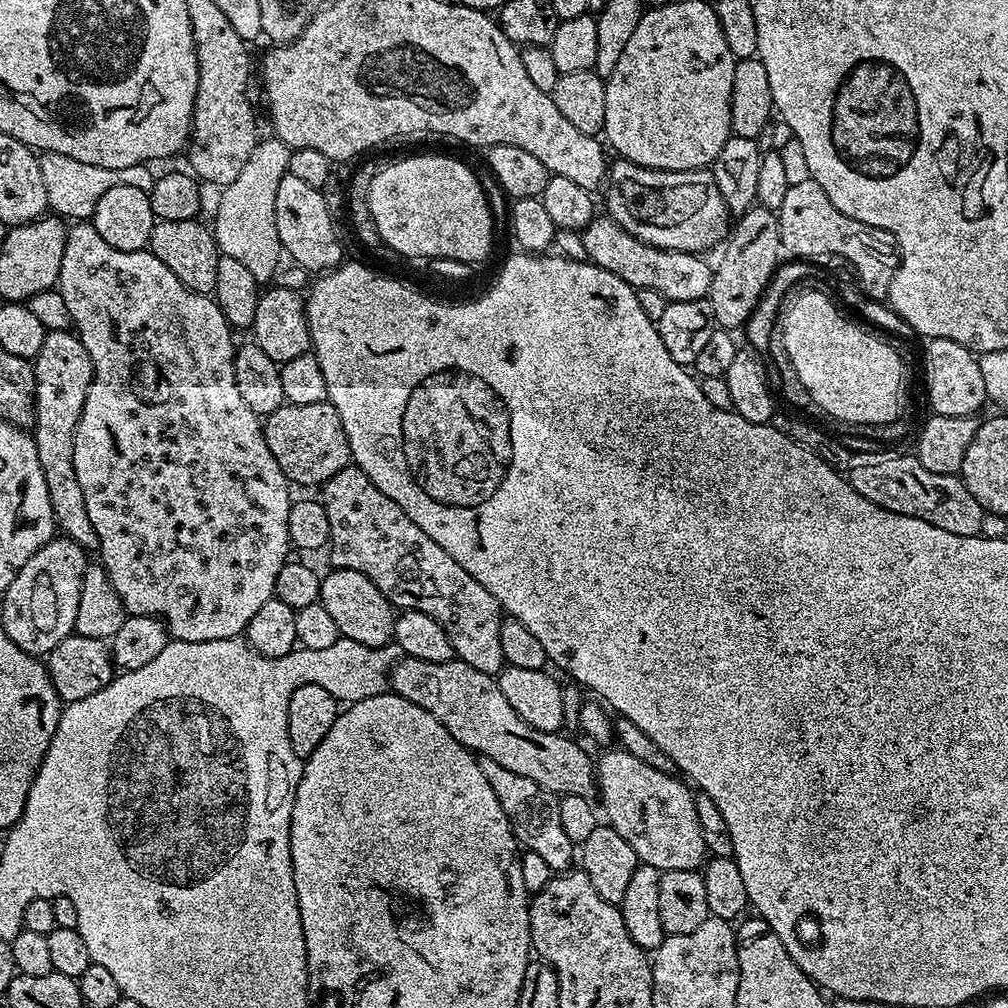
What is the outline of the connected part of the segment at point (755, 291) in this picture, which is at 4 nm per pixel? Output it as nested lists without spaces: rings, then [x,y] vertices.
[[[753,206],[737,220],[740,221],[737,224],[735,221],[723,245],[725,248],[720,261],[715,261],[710,290],[706,297],[710,306],[714,306],[717,325],[724,330],[743,329],[782,260],[780,227],[775,212]]]

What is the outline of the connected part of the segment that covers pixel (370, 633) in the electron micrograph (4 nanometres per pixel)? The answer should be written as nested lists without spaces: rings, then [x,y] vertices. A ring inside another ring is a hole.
[[[333,567],[331,571],[323,573],[318,602],[326,606],[330,618],[334,618],[341,637],[371,648],[380,648],[389,643],[397,613],[392,603],[382,594],[382,590],[378,590],[378,586],[374,586],[374,582],[366,578],[366,574],[358,574],[358,570]]]

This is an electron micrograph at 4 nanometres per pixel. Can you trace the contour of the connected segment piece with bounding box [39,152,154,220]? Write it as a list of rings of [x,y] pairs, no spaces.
[[[53,152],[43,153],[39,157],[42,170],[42,182],[45,183],[49,209],[66,220],[91,219],[99,198],[106,194],[106,190],[114,186],[138,186],[138,190],[148,192],[152,189],[154,172],[148,164],[126,166],[122,170],[110,170],[106,167],[90,166],[89,163],[78,162],[64,154]]]

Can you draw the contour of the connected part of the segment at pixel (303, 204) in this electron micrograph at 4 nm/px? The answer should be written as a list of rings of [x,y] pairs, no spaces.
[[[286,175],[282,182],[278,182],[278,198],[274,198],[281,249],[286,253],[287,259],[289,256],[298,267],[316,272],[315,274],[339,268],[345,259],[344,248],[340,245],[340,236],[336,233],[336,224],[332,221],[332,212],[328,209],[328,200],[324,195],[321,189]]]

